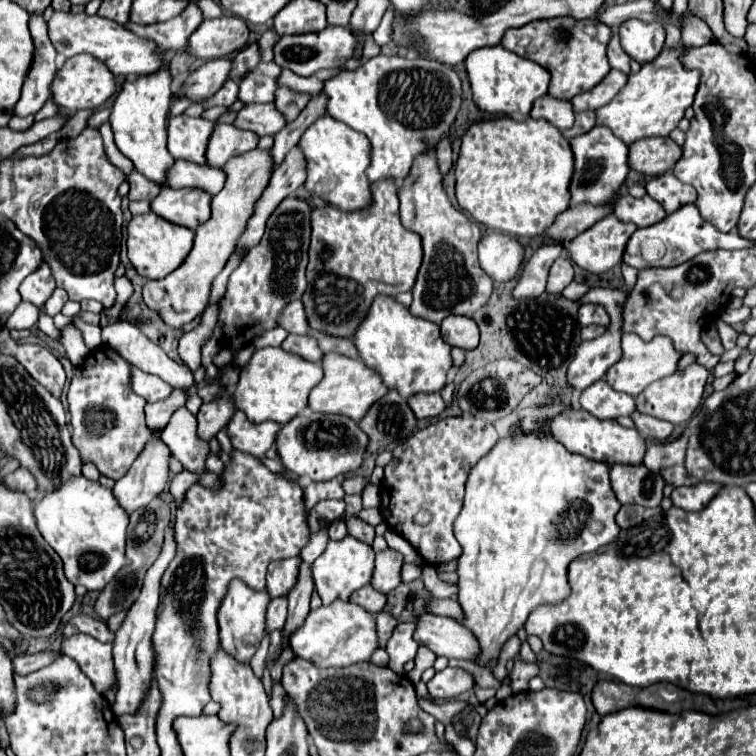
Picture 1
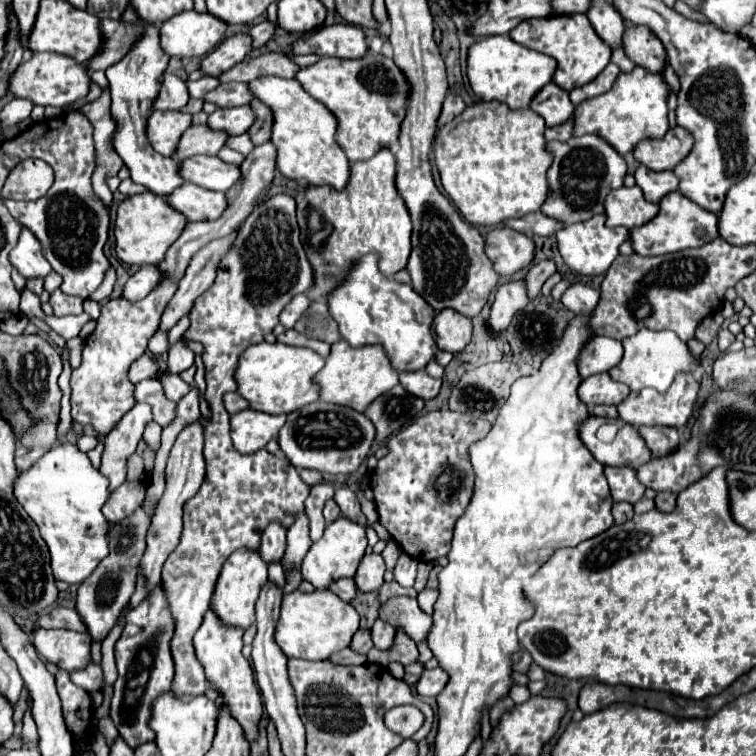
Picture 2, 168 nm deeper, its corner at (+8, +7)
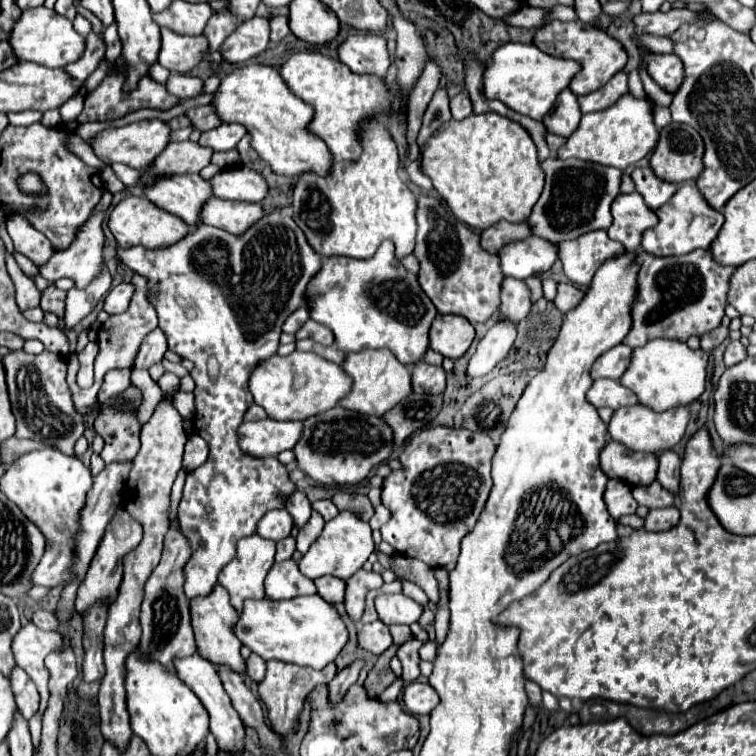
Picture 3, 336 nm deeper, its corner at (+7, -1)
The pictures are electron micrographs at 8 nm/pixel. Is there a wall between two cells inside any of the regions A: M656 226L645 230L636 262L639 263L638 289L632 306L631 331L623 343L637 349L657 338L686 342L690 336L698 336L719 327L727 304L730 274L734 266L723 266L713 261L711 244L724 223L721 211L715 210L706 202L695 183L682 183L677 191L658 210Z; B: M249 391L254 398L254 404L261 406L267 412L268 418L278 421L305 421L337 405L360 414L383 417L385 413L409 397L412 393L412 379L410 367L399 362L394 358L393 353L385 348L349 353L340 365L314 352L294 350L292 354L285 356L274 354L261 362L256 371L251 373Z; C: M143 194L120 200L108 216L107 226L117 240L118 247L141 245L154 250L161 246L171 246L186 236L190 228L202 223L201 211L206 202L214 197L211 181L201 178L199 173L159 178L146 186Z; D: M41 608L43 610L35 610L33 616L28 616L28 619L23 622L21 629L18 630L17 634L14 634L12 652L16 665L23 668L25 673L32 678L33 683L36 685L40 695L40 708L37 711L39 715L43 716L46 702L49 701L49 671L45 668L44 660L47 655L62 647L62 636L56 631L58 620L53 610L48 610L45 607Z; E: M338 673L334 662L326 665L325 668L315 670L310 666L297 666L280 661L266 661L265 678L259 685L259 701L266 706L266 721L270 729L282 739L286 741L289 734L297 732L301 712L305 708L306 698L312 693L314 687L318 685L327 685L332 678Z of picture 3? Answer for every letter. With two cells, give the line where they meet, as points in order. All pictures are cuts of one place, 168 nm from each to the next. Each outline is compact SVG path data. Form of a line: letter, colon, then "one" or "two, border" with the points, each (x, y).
A: two, border (709, 249), (698, 248), (679, 255), (655, 255), (648, 251), (640, 250)
B: two, border (340, 364), (342, 369), (351, 378), (352, 384), (350, 391), (338, 404)
C: two, border (144, 195), (160, 207), (176, 214), (190, 227)
D: two, border (28, 619), (42, 629), (55, 631)
E: one

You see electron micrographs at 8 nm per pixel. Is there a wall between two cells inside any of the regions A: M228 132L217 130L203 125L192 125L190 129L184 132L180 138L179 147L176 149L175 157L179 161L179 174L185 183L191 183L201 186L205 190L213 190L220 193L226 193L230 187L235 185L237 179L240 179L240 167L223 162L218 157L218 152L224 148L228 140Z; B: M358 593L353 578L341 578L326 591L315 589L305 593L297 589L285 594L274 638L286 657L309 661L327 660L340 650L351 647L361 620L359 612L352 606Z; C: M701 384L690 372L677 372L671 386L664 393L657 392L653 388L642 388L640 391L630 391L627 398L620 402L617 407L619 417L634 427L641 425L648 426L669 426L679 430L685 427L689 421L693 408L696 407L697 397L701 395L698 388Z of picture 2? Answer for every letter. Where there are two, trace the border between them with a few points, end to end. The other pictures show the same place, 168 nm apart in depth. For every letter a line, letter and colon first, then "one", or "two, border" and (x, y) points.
A: two, border (217, 155), (196, 154), (179, 161)
B: two, border (328, 589), (340, 597), (351, 603)
C: one

